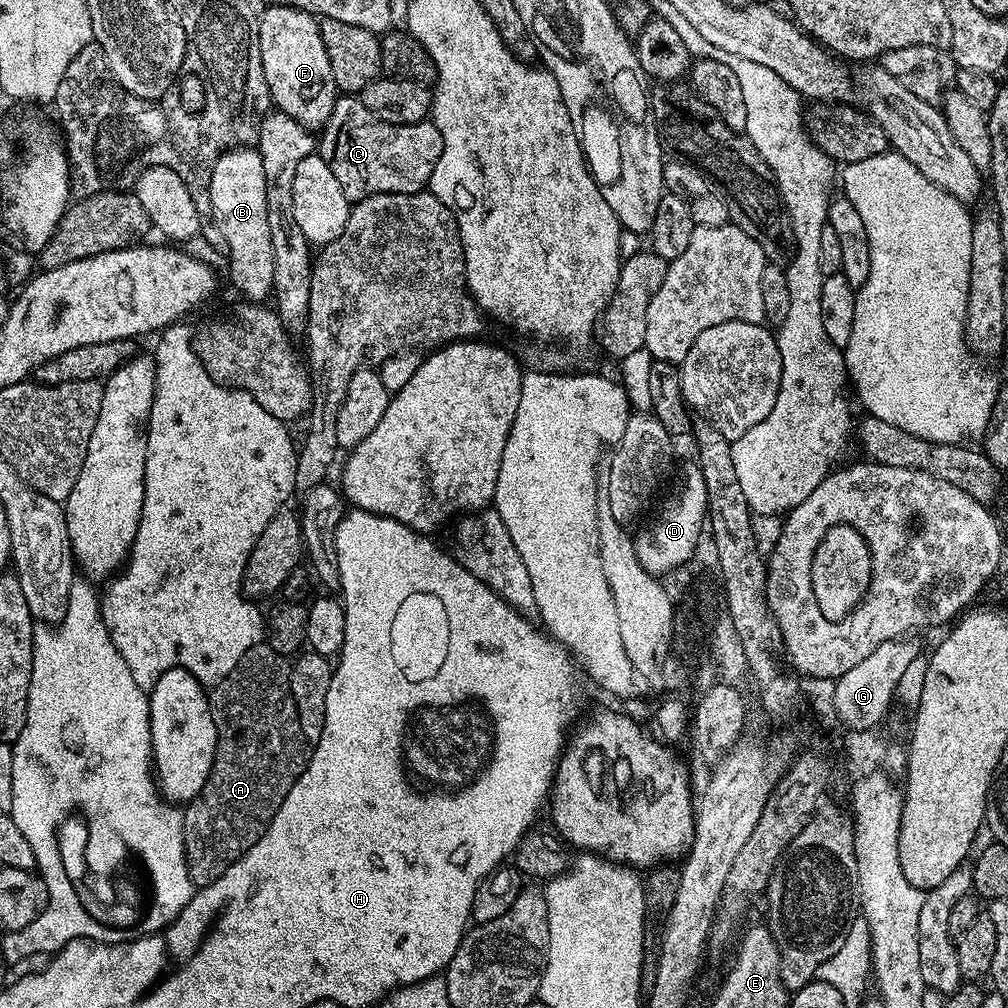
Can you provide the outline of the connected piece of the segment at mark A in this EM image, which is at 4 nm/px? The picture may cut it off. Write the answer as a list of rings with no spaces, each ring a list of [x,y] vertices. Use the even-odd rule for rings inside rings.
[[[261,642],[253,646],[250,650],[246,650],[246,654],[242,654],[242,658],[238,662],[238,666],[234,666],[234,670],[230,670],[230,674],[226,674],[226,678],[222,678],[207,693],[208,709],[212,712],[212,721],[216,727],[216,753],[214,754],[214,762],[210,774],[206,778],[206,782],[202,786],[202,790],[193,800],[187,801],[186,807],[183,809],[184,814],[184,865],[188,867],[188,877],[192,879],[193,885],[203,886],[217,880],[227,868],[236,861],[239,856],[246,850],[250,850],[250,846],[254,846],[254,842],[258,842],[258,838],[268,828],[268,823],[272,821],[272,815],[278,810],[278,806],[282,802],[282,798],[286,798],[286,794],[290,790],[290,786],[294,786],[294,782],[304,771],[306,763],[306,741],[300,730],[300,722],[296,715],[296,707],[291,696],[288,695],[288,685],[286,683],[285,673],[280,673],[281,657],[277,656],[273,648],[269,648],[267,643]]]

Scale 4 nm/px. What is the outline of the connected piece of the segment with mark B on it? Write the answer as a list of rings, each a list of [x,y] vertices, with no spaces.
[[[252,146],[230,148],[211,161],[206,181],[208,206],[214,226],[228,243],[226,259],[232,271],[232,284],[248,302],[264,302],[273,295],[274,250],[270,230],[266,180],[262,174],[262,158]]]

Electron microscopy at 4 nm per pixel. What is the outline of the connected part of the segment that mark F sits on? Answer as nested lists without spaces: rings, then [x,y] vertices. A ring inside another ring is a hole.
[[[273,3],[273,8],[261,11],[255,21],[254,48],[273,105],[304,128],[323,129],[334,110],[338,89],[326,58],[326,46],[322,46],[320,20],[310,12]]]

